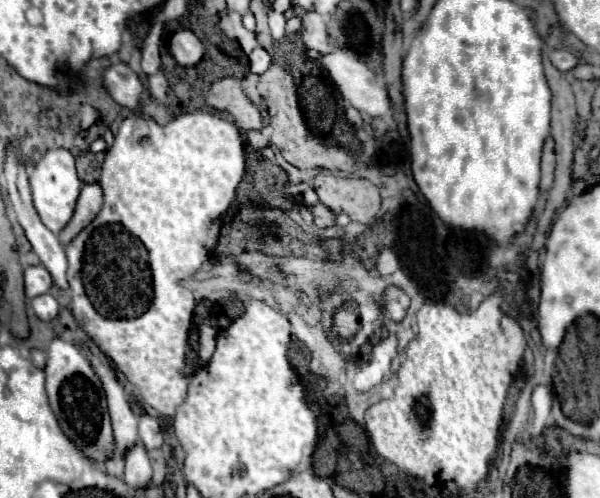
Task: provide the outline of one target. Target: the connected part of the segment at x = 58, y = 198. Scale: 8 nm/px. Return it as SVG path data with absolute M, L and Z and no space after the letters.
M63 148L61 150L47 150L43 154L43 158L33 166L33 170L29 174L29 182L31 182L33 204L35 204L35 210L41 218L41 222L53 234L59 234L67 226L67 222L71 220L77 196L81 192L81 180L77 178L75 158L71 156L69 150L63 150Z

